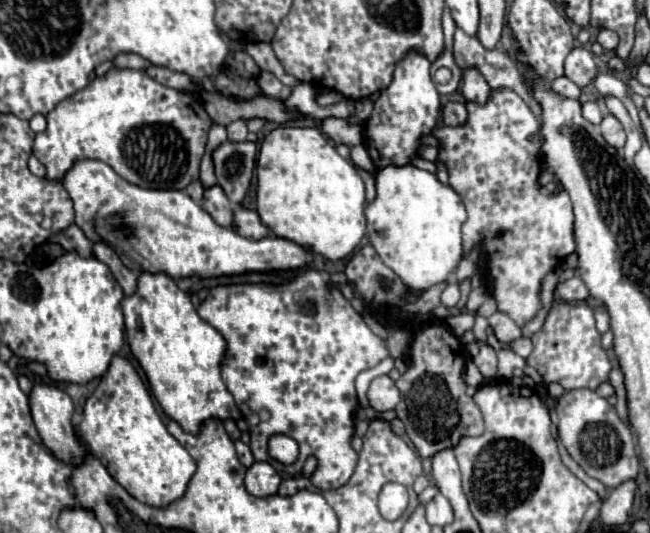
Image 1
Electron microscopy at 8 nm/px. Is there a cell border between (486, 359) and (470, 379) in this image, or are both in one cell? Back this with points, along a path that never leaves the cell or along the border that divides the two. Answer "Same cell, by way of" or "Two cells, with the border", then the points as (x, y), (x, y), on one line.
Two cells, with the border (472, 358), (472, 360), (475, 362), (475, 366), (479, 368), (479, 372), (481, 372), (481, 374), (485, 378)

